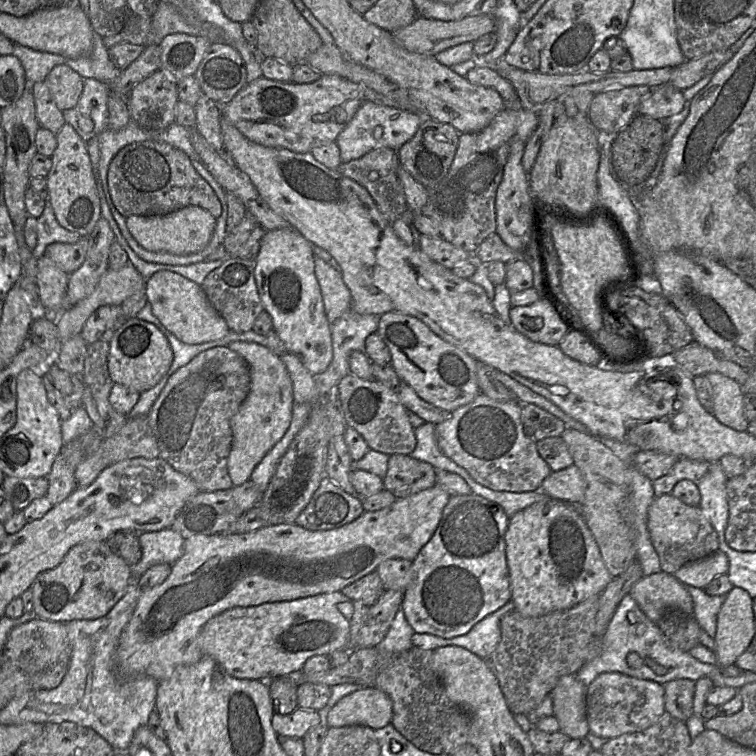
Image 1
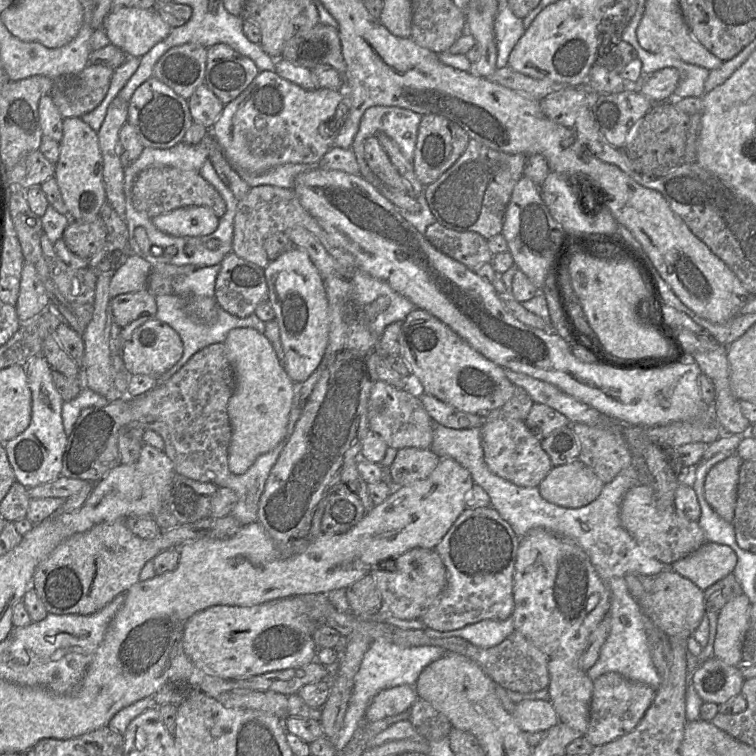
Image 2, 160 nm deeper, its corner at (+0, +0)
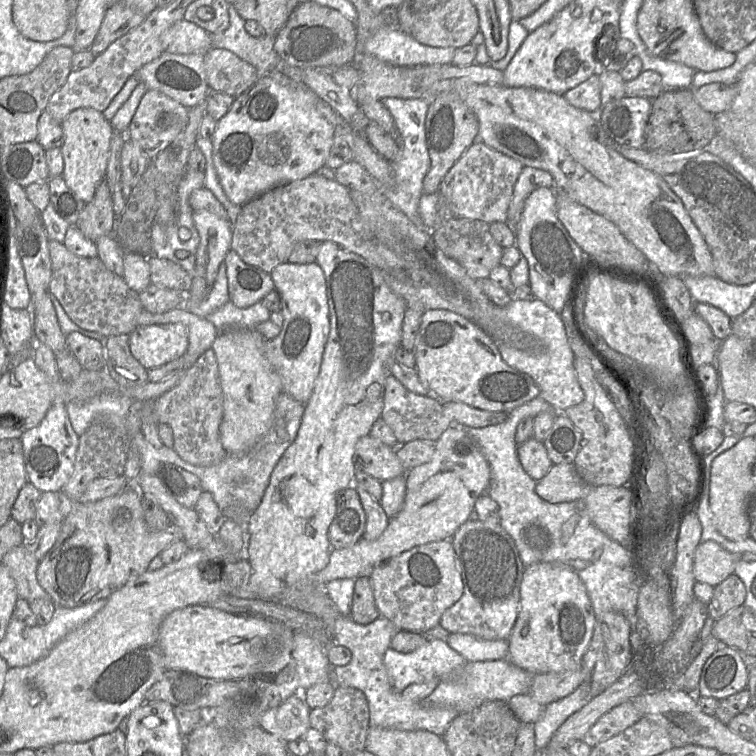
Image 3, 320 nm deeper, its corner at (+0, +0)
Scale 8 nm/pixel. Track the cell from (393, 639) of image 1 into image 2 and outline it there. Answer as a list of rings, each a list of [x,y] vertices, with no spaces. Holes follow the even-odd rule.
[[[376,640],[368,648],[360,668],[353,679],[353,689],[344,716],[343,726],[337,740],[333,743],[340,753],[360,725],[363,724],[365,712],[374,696],[380,691],[400,685],[414,686],[422,670],[432,662],[447,654],[448,651],[436,646],[405,648],[387,640]]]

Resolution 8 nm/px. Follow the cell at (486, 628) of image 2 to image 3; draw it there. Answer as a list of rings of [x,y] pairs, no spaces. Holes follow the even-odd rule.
[[[451,633],[446,643],[466,662],[508,659],[508,639],[484,640],[470,634]]]

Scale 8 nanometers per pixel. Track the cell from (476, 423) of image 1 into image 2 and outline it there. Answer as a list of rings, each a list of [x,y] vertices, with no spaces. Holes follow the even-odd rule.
[[[501,408],[486,413],[485,423],[481,427],[481,444],[485,463],[491,472],[517,486],[538,487],[553,467],[547,453],[541,447],[541,441],[531,434],[525,422],[504,416]]]

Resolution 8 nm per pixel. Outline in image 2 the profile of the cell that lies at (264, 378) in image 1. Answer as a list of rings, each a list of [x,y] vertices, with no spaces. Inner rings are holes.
[[[235,328],[223,342],[235,377],[235,390],[227,406],[232,427],[229,469],[244,474],[256,459],[275,448],[285,437],[293,400],[294,382],[278,360],[272,343],[254,328]]]

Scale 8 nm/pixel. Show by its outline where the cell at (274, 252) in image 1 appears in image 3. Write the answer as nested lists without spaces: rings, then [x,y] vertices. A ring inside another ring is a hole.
[[[287,261],[277,265],[270,274],[274,281],[275,289],[281,297],[280,311],[283,314],[284,320],[278,336],[265,341],[265,355],[280,376],[283,392],[306,405],[313,393],[316,379],[320,373],[330,329],[325,276],[317,262],[298,264]]]

